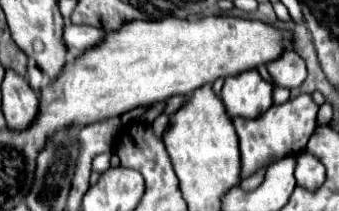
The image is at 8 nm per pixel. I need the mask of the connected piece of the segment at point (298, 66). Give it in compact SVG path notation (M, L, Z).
M286 49L278 59L268 61L266 69L274 77L276 85L286 89L298 87L306 79L306 63L294 49Z

